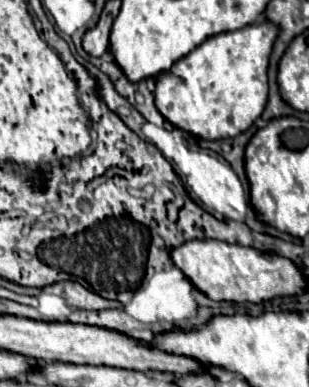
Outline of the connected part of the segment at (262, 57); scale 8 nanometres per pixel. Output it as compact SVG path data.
M261 22L257 26L245 26L241 30L223 32L211 36L201 46L197 46L191 54L181 58L171 72L161 74L157 78L155 88L155 106L175 128L185 130L187 134L203 140L223 140L235 138L245 132L263 112L267 102L267 66L269 52L273 48L273 40L277 38L277 28L269 22Z

